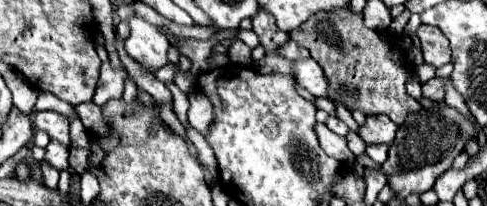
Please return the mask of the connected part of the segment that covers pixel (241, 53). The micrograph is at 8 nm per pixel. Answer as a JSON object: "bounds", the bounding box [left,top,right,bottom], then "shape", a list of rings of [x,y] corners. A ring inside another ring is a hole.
{"bounds":[229,39,253,66],"shape":[[[232,39],[232,44],[229,48],[229,59],[236,66],[250,66],[253,64],[251,59],[251,49],[239,39]]]}

